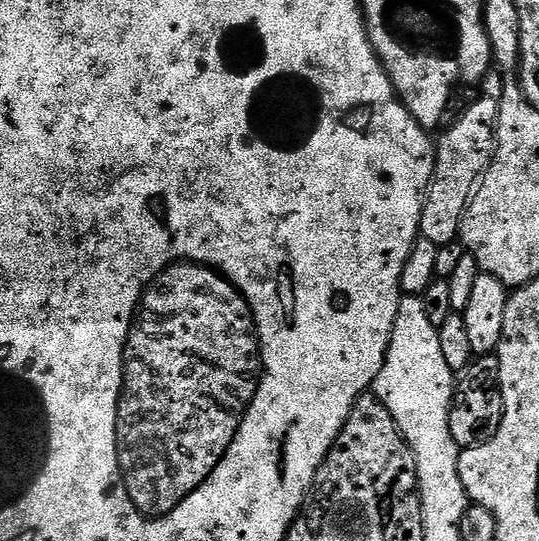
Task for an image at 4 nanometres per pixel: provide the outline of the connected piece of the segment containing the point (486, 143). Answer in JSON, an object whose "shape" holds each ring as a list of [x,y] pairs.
{"shape":[[[490,71],[479,85],[481,97],[471,101],[466,106],[465,113],[442,134],[441,141],[436,141],[433,177],[425,195],[420,235],[426,236],[439,246],[452,244],[458,239],[465,209],[473,199],[479,181],[489,168],[494,152],[497,151],[497,115],[506,85],[506,81],[501,80],[500,75],[502,76],[500,71]]]}

